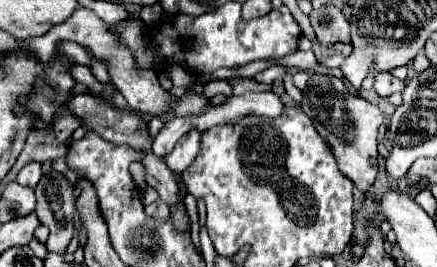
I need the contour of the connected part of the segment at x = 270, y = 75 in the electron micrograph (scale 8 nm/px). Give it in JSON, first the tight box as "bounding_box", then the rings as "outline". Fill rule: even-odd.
{"bounding_box":[253,66,287,84],"outline":[[[271,66],[271,68],[263,70],[263,72],[257,72],[257,74],[253,76],[253,80],[255,80],[255,82],[271,84],[271,82],[275,82],[279,76],[285,76],[285,74],[287,74],[287,70],[285,70],[283,66]]]}

